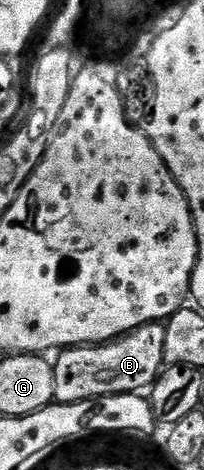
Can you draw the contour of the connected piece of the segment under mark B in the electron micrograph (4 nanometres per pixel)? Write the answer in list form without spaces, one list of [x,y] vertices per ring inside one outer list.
[[[146,323],[128,335],[120,335],[110,343],[84,345],[60,350],[54,356],[53,382],[56,403],[76,403],[100,399],[106,395],[143,393],[159,378],[165,366],[165,326]]]

